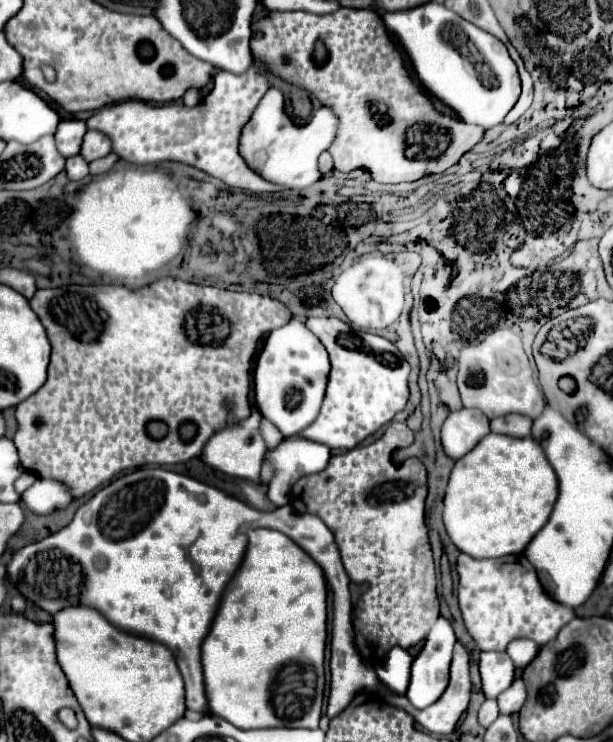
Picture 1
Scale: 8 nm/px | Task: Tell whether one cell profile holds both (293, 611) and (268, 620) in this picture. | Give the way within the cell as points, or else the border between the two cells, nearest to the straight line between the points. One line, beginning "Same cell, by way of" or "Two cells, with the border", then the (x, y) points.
Same cell, by way of (281, 617)

